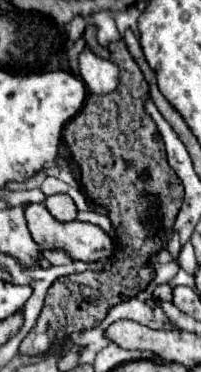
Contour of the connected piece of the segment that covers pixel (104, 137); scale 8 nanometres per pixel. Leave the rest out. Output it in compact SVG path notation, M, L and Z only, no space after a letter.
M122 39L110 43L108 49L110 61L120 67L120 83L116 91L108 95L90 95L82 111L66 123L62 139L82 169L86 195L110 211L116 241L122 249L110 259L108 271L84 271L60 277L48 289L44 309L20 345L22 355L42 355L52 341L96 327L110 307L144 291L154 277L152 267L148 267L148 257L154 257L166 247L182 205L184 187L166 161L164 143L154 121L144 111L148 83Z

